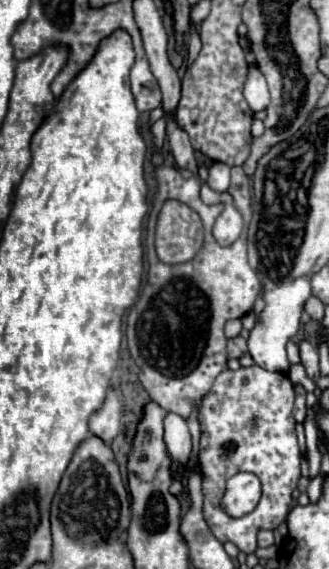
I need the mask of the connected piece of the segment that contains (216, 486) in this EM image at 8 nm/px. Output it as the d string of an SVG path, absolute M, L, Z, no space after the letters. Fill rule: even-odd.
M253 365L247 369L241 367L237 371L223 371L215 379L213 391L205 395L199 409L199 463L205 475L205 521L219 541L231 541L245 553L255 553L257 533L261 529L275 529L281 521L285 521L289 513L291 493L301 477L301 449L293 421L293 399L293 383L285 373L269 373ZM241 471L255 473L261 481L263 493L259 505L251 513L243 517L229 517L221 507L225 481L229 475Z

